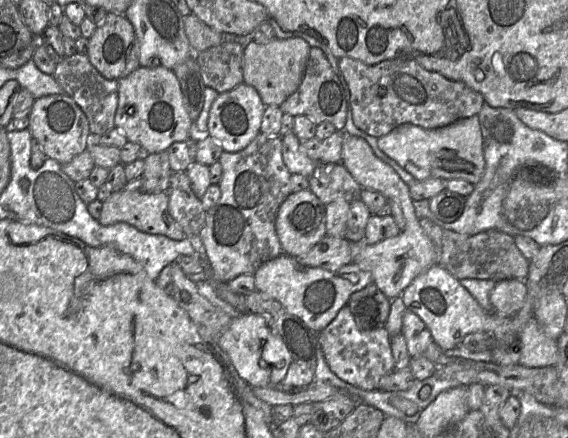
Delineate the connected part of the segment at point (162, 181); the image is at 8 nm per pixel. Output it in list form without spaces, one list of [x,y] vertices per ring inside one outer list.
[[[166,151],[150,153],[144,159],[144,180],[145,192],[166,192],[169,187],[172,170]]]

